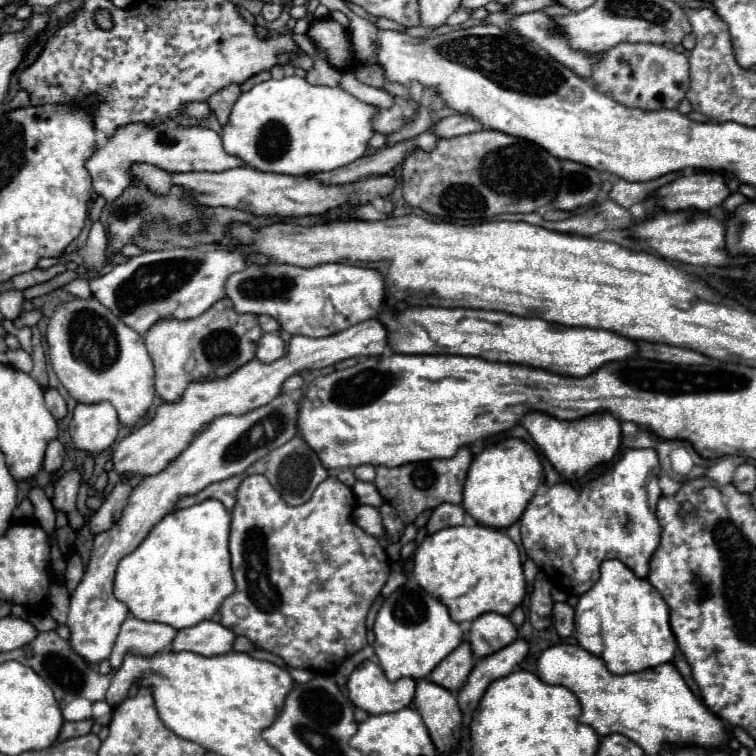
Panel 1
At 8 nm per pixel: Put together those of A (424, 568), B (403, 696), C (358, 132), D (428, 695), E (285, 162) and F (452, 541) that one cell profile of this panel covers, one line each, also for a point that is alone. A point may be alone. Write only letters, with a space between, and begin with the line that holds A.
A F
B
C E
D

